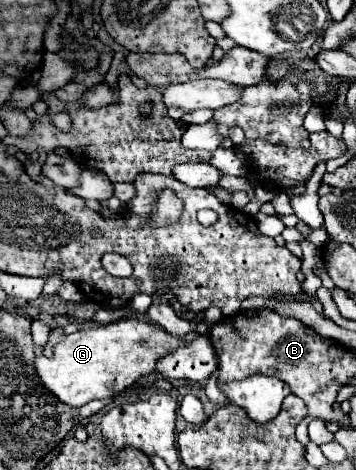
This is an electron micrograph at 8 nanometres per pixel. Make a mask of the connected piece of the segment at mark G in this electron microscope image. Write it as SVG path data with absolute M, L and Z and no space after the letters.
M121 319L117 323L87 327L79 333L67 335L55 347L51 359L45 355L35 359L35 369L41 383L57 399L71 407L81 407L93 399L113 397L131 387L141 377L153 373L157 361L183 343L185 337L175 337L159 325L139 319Z

